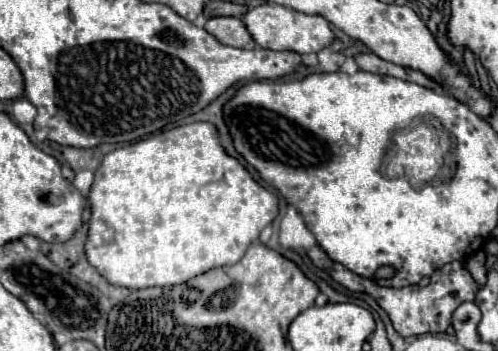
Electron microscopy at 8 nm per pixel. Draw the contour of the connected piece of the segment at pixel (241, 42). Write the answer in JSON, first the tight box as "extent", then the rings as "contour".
{"extent":[204,17,256,49],"contour":[[[212,17],[206,21],[204,29],[214,35],[220,43],[240,47],[240,49],[254,49],[256,41],[248,33],[246,25],[238,17]]]}

